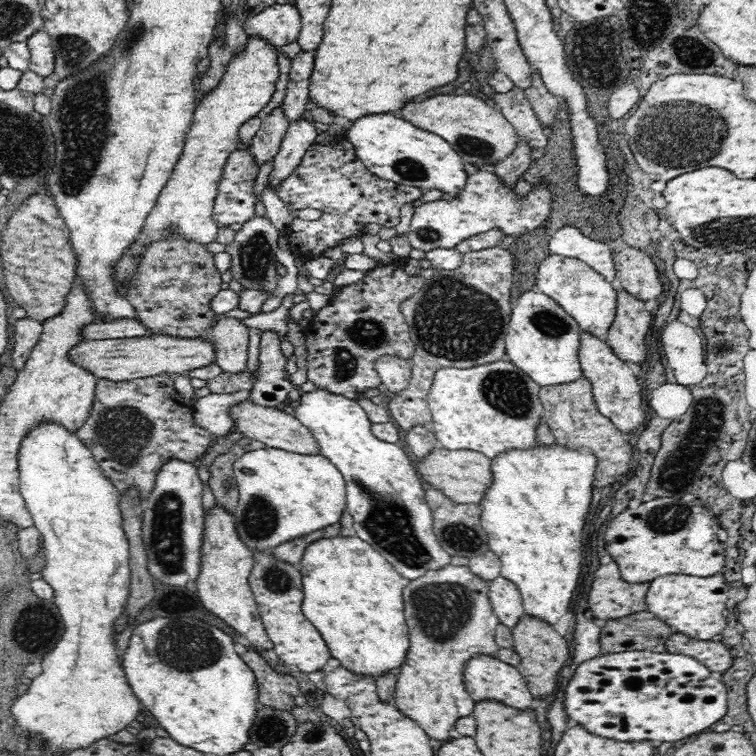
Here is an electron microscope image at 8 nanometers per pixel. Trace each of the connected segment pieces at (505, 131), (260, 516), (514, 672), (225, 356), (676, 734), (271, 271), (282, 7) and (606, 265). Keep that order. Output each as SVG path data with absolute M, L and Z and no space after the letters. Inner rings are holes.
M467 93L436 94L421 102L410 99L401 109L402 119L444 138L463 158L463 162L470 162L478 168L491 169L492 164L512 154L519 141L513 124L498 108L489 106L484 100Z
M278 448L254 450L233 462L239 500L233 510L236 532L253 551L274 548L318 528L336 524L346 508L346 481L322 454L294 454Z
M476 655L465 662L463 668L463 681L474 702L478 701L500 701L504 705L528 709L532 704L532 693L527 687L527 682L517 667L502 662L498 657L492 655Z
M222 318L213 327L216 363L227 374L247 370L249 327L238 318Z
M627 650L601 654L576 667L565 686L564 712L570 721L574 720L596 736L620 742L678 742L686 736L706 730L727 713L728 689L721 681L721 676L722 673L712 672L695 658L668 651Z
M255 215L248 222L242 224L242 228L235 232L234 241L226 245L226 252L232 257L230 270L232 279L241 283L244 290L266 290L269 297L274 293L278 284L279 275L276 273L276 251L278 250L278 238L285 232L274 227L266 216Z
M274 3L243 22L249 38L263 38L276 49L296 42L301 31L299 10L291 3Z
M561 226L552 234L547 246L551 254L583 260L608 282L616 278L613 250L608 242L596 241L590 236L585 236L574 226Z

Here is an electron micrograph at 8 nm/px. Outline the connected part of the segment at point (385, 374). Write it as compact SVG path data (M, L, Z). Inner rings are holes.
M397 356L378 358L375 363L375 370L384 386L394 393L404 390L409 385L412 376L410 360Z

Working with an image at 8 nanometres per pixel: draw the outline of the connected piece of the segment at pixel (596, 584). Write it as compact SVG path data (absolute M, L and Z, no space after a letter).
M613 560L600 565L594 572L594 580L588 594L589 616L602 621L618 619L646 608L644 598L648 582L628 584L620 578L618 565Z

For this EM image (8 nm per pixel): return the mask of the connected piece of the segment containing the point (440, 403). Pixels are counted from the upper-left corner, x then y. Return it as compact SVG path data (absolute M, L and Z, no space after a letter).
M502 359L484 366L472 368L440 368L436 371L433 383L428 391L427 401L431 414L431 429L439 446L447 450L474 450L492 460L504 450L526 450L537 442L536 429L543 416L542 401L539 392L541 386L528 377L510 360Z

